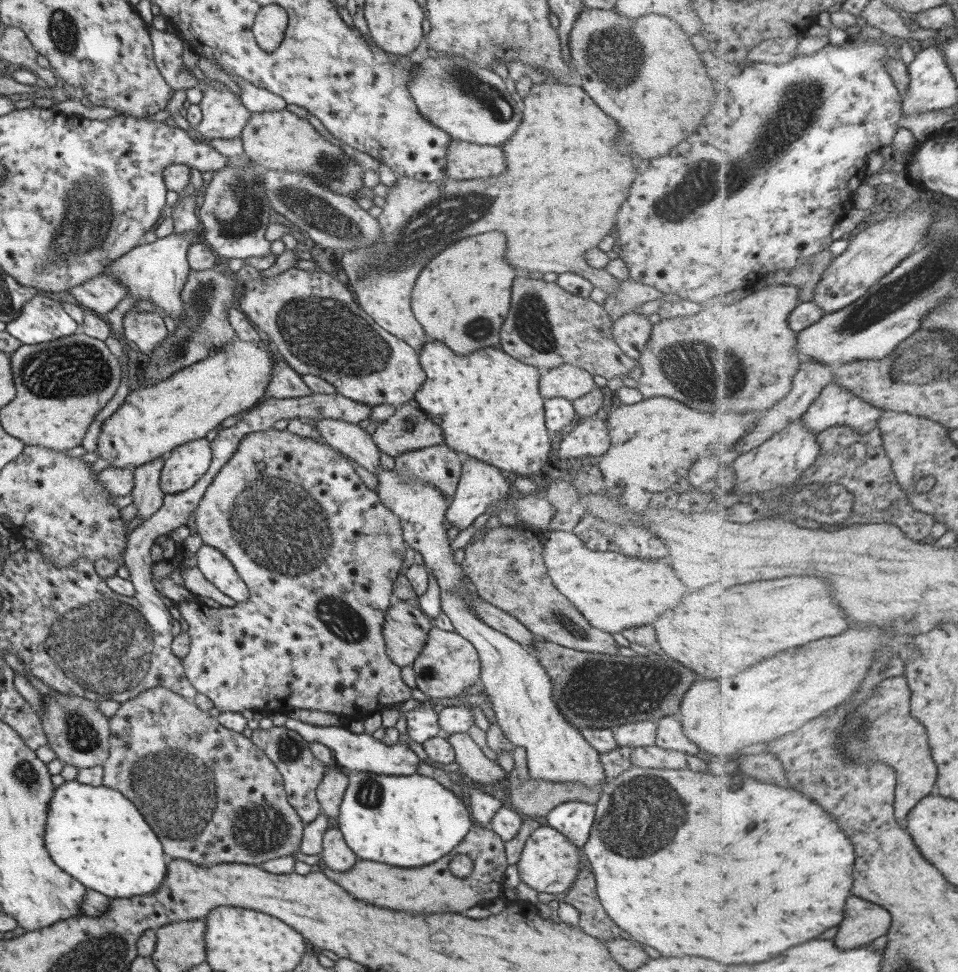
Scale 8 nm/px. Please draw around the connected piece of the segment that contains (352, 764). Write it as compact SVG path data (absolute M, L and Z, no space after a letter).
M293 718L287 719L284 728L297 732L307 742L317 741L323 746L327 746L332 752L333 766L346 773L367 771L383 775L409 776L416 773L417 764L420 762L419 758L407 745L395 744L388 746L365 733L351 734L346 729L335 726L323 726L323 728L321 726L310 726L299 722L299 720L293 720Z

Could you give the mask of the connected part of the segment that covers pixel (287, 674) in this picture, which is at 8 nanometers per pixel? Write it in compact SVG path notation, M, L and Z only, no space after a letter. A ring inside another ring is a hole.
M269 428L264 431L250 432L239 441L235 452L207 485L203 496L197 503L194 524L202 544L215 548L229 560L235 568L235 572L244 582L249 594L246 602L218 609L209 608L196 600L195 602L175 604L178 607L179 615L189 626L186 633L189 636L190 649L180 660L180 664L187 680L193 685L196 692L205 695L212 702L212 706L220 712L241 713L243 710L257 710L259 706L271 708L271 702L263 704L263 702L259 702L259 698L261 700L285 700L289 696L295 696L299 700L309 700L309 704L299 702L297 706L301 706L301 708L313 708L313 710L321 710L321 712L355 717L356 708L367 710L367 712L379 711L411 698L412 688L407 687L401 681L400 668L392 664L385 655L385 642L383 634L381 634L384 613L394 601L392 585L395 584L397 575L403 571L402 561L407 545L401 534L401 524L399 524L397 516L381 504L376 493L363 484L353 466L341 456L339 451L324 443L317 443L313 439L300 437L286 430L277 431ZM319 700L355 700L355 702L319 702Z

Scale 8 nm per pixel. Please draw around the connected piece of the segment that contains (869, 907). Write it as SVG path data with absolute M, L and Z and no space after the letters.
M851 896L845 920L837 934L837 944L845 950L853 950L855 946L865 946L881 936L885 936L891 928L891 914L873 902Z

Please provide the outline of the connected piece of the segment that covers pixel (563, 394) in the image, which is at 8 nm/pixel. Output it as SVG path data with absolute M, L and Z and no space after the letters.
M569 364L544 370L538 378L538 390L543 399L559 397L572 402L595 388L589 372Z

